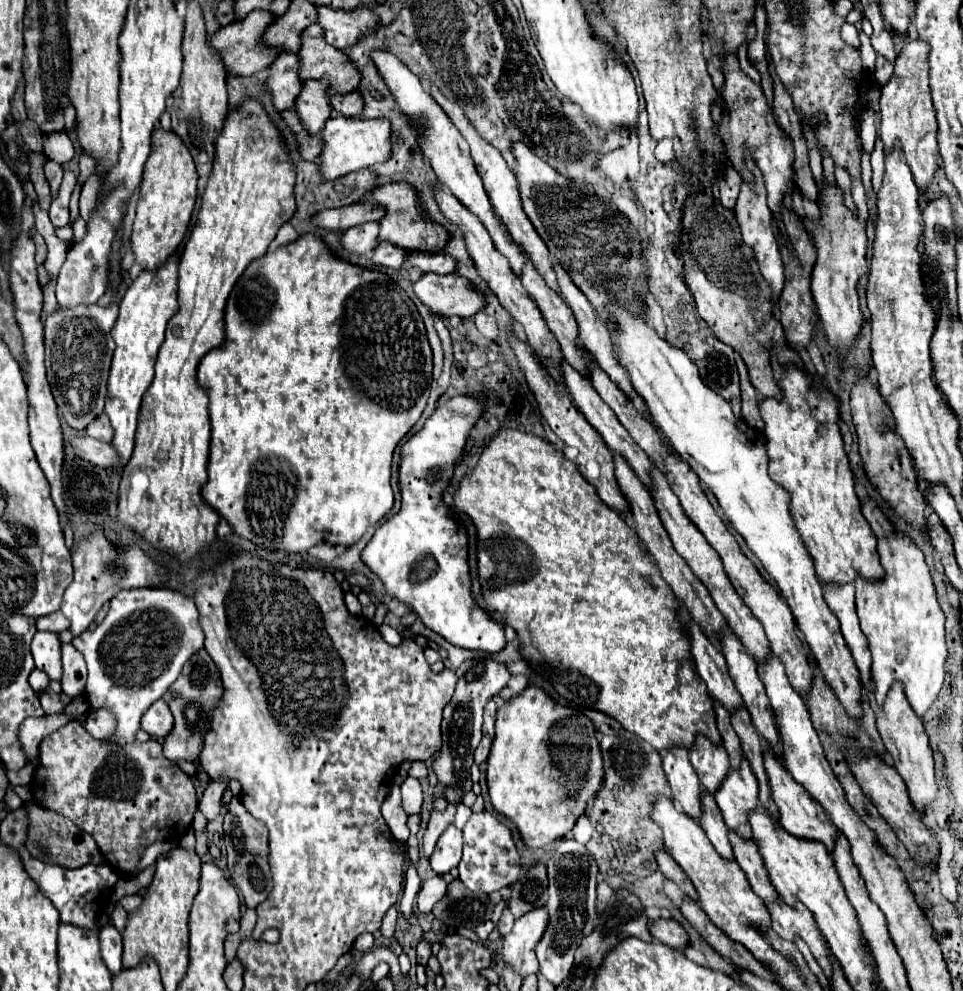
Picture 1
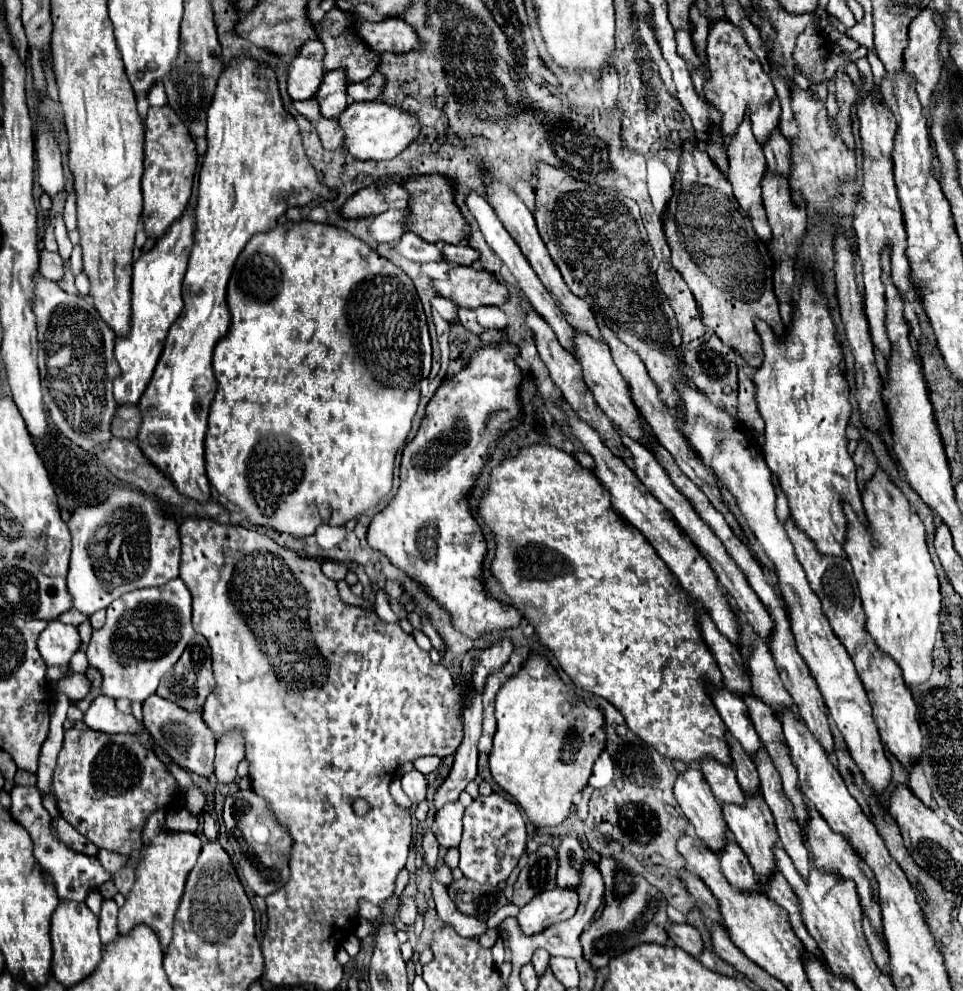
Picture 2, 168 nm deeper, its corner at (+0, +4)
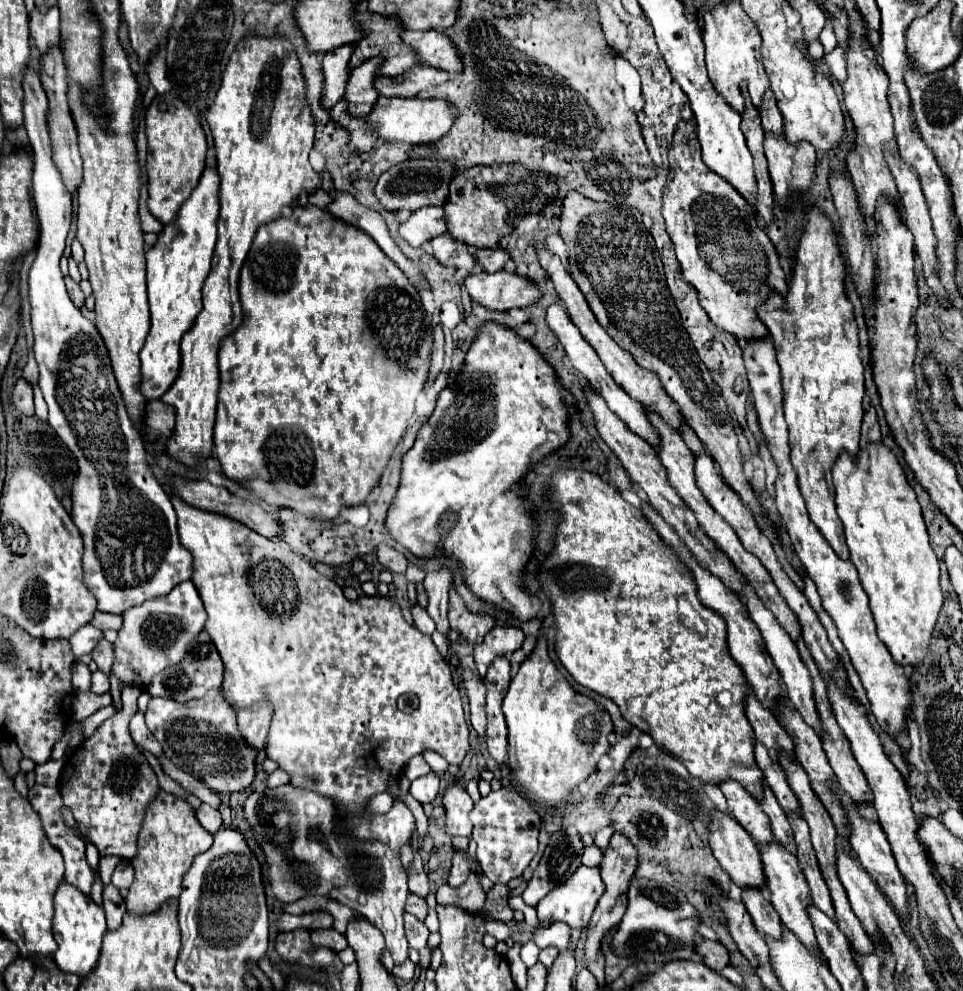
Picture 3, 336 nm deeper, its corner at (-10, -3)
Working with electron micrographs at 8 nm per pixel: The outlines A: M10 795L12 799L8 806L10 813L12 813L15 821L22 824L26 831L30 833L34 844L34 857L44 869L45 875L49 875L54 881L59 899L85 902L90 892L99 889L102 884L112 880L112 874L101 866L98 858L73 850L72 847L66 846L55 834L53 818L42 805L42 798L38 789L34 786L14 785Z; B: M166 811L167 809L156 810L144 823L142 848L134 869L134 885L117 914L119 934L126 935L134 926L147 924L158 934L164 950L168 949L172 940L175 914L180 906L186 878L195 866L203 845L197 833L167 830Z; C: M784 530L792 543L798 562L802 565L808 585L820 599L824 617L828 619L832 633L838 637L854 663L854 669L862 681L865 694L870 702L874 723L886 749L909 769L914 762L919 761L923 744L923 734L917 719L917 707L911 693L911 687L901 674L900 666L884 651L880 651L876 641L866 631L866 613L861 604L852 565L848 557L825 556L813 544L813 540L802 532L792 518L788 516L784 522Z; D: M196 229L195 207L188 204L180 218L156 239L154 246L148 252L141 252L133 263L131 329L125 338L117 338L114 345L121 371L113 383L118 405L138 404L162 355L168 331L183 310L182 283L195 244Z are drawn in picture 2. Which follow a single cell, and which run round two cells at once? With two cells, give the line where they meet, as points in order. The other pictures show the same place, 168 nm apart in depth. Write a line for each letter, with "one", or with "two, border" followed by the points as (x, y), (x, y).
A: one
B: one
C: one
D: one

